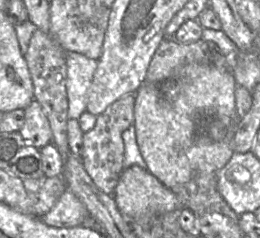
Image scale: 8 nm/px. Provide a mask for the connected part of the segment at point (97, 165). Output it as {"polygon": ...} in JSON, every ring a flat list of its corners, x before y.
{"polygon":[[135,94,126,95,96,117,92,130,84,133,82,145,82,164,95,185,104,193,112,195,120,178,124,161,124,142,122,133,134,125]]}

